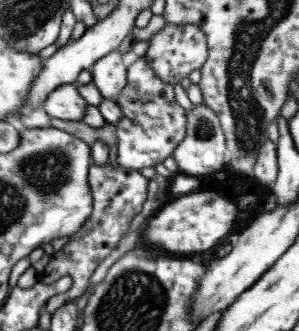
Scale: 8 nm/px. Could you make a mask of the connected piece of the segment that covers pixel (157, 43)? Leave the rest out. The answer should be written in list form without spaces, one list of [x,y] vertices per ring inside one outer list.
[[[165,24],[165,28],[153,34],[146,41],[147,47],[144,52],[144,59],[153,65],[162,80],[175,85],[179,83],[181,78],[189,76],[190,72],[200,70],[203,66],[208,57],[206,39],[206,34],[195,25],[183,24],[183,26],[175,26],[175,24]]]

